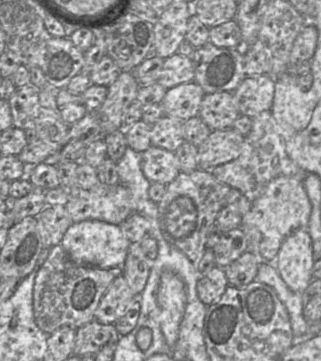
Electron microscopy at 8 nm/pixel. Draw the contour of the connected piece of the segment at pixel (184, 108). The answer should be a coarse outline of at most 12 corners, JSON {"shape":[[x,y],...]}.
{"shape":[[194,81],[166,90],[165,115],[199,116],[206,93]]}

